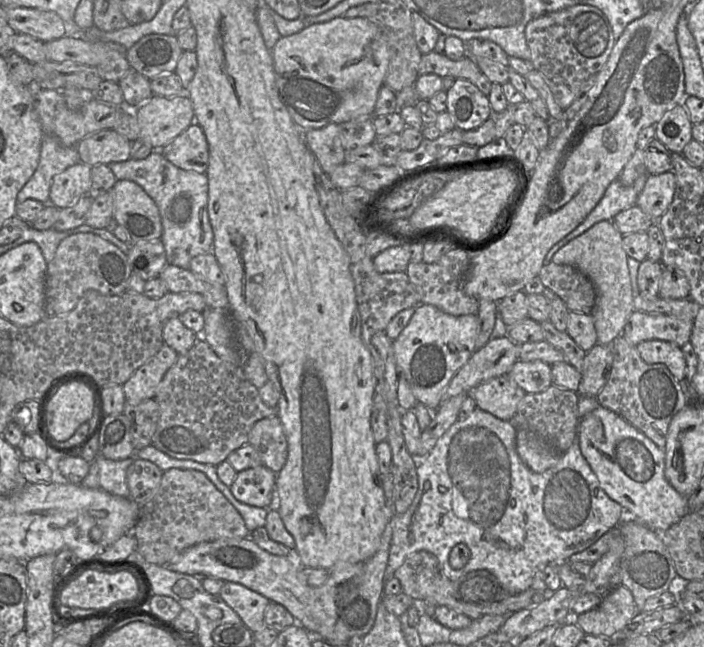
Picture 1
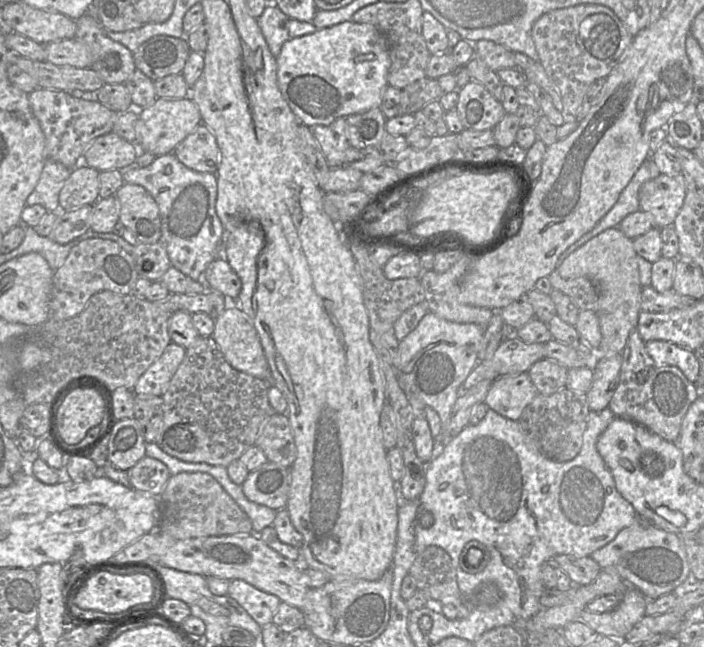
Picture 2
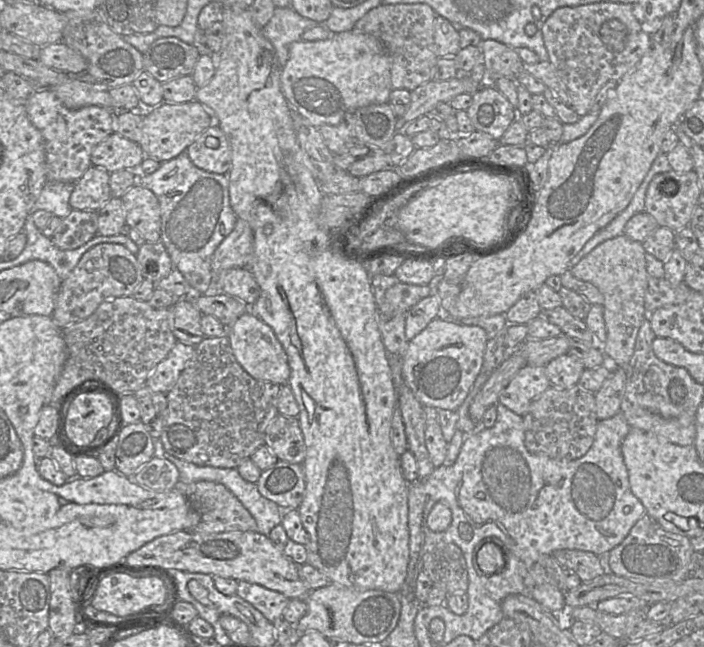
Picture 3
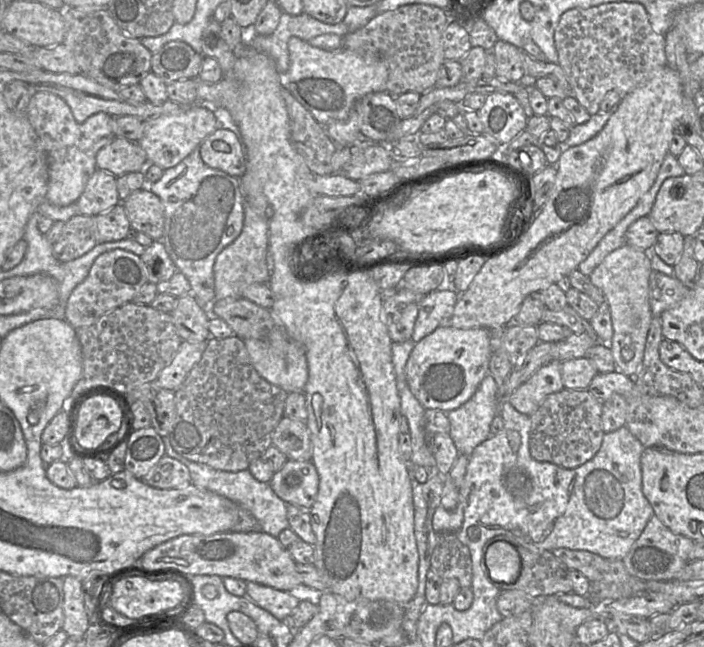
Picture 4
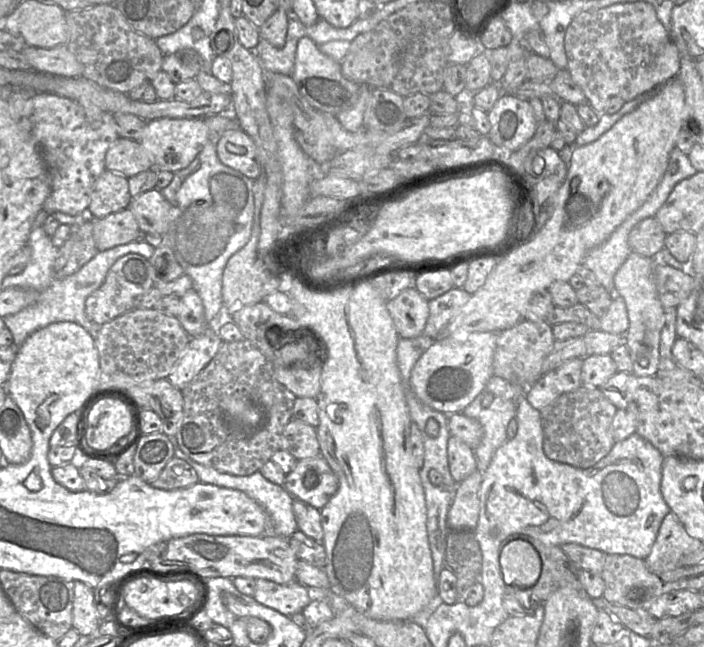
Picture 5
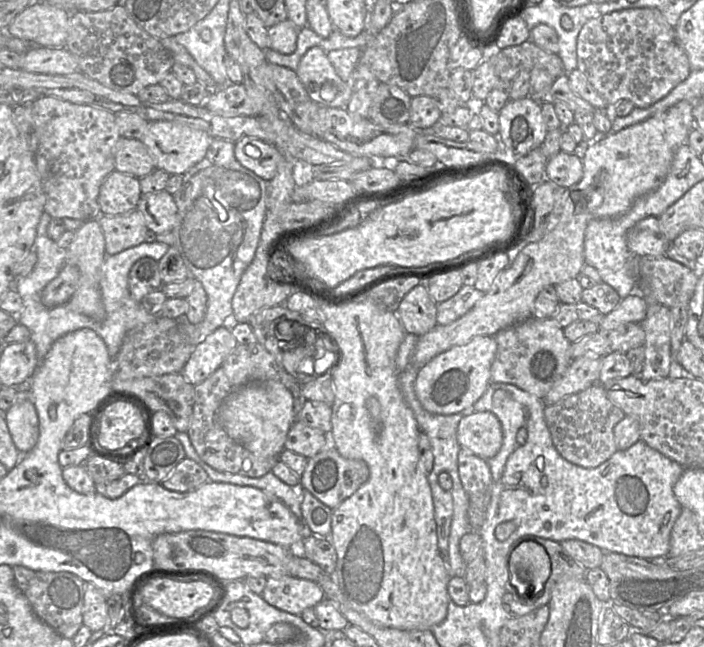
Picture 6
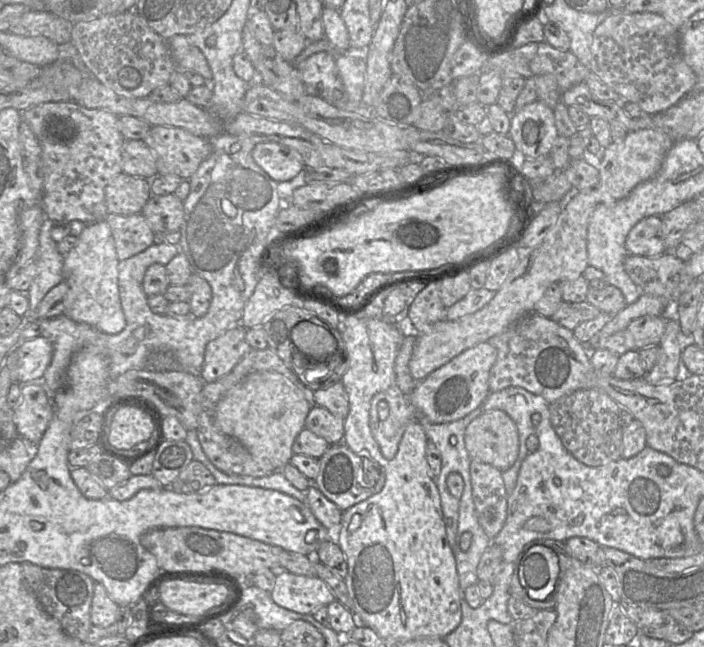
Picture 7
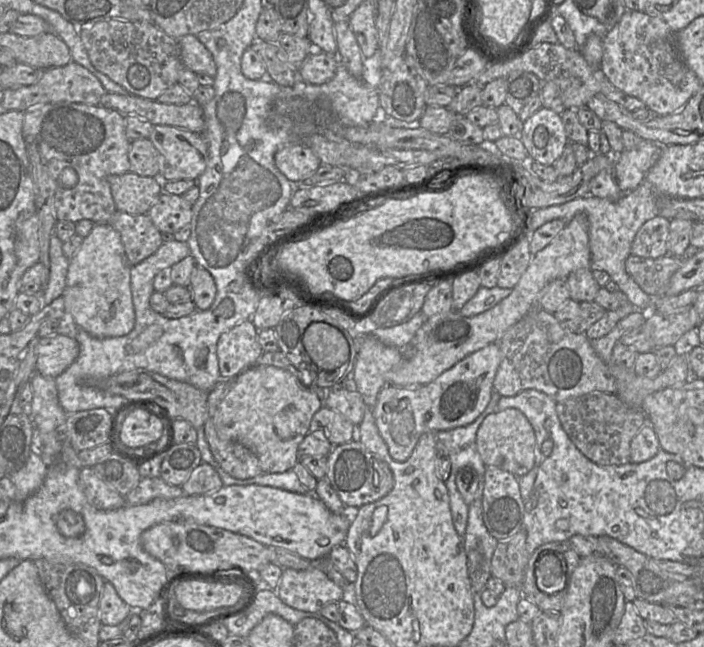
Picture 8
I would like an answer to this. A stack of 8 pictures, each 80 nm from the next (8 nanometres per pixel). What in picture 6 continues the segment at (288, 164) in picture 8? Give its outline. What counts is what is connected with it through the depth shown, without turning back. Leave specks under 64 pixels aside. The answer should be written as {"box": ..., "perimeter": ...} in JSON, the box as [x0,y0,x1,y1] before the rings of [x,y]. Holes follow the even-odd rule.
{"box":[234,137,284,181],"perimeter":[[[253,137],[237,140],[234,154],[242,166],[266,181],[275,177],[278,165],[284,158],[275,146]]]}

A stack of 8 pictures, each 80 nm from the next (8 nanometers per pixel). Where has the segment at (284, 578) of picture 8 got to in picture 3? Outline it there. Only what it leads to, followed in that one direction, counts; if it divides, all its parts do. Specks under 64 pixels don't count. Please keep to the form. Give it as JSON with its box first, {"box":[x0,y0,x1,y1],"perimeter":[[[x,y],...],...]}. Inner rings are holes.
{"box":[236,581,290,623],"perimeter":[[[247,581],[238,582],[236,595],[253,605],[271,623],[282,618],[282,613],[290,601],[282,593]]]}

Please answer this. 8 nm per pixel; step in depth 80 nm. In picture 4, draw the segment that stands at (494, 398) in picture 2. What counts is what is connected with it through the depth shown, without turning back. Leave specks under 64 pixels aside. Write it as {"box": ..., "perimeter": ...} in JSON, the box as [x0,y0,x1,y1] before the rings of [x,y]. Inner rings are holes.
{"box":[507,361,564,415],"perimeter":[[[552,361],[537,370],[516,388],[507,401],[520,413],[532,415],[550,394],[564,389],[560,361]]]}

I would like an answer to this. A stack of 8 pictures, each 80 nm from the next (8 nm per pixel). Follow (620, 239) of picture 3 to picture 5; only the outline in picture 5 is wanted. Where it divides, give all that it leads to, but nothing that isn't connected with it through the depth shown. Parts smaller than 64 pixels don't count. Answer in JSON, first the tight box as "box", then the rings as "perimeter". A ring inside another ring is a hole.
{"box":[614,252,666,377],"perimeter":[[[631,252],[614,277],[614,293],[623,298],[627,307],[629,327],[625,333],[625,345],[633,362],[632,374],[637,377],[655,376],[660,362],[660,338],[666,318],[658,299],[653,268],[653,259]]]}

